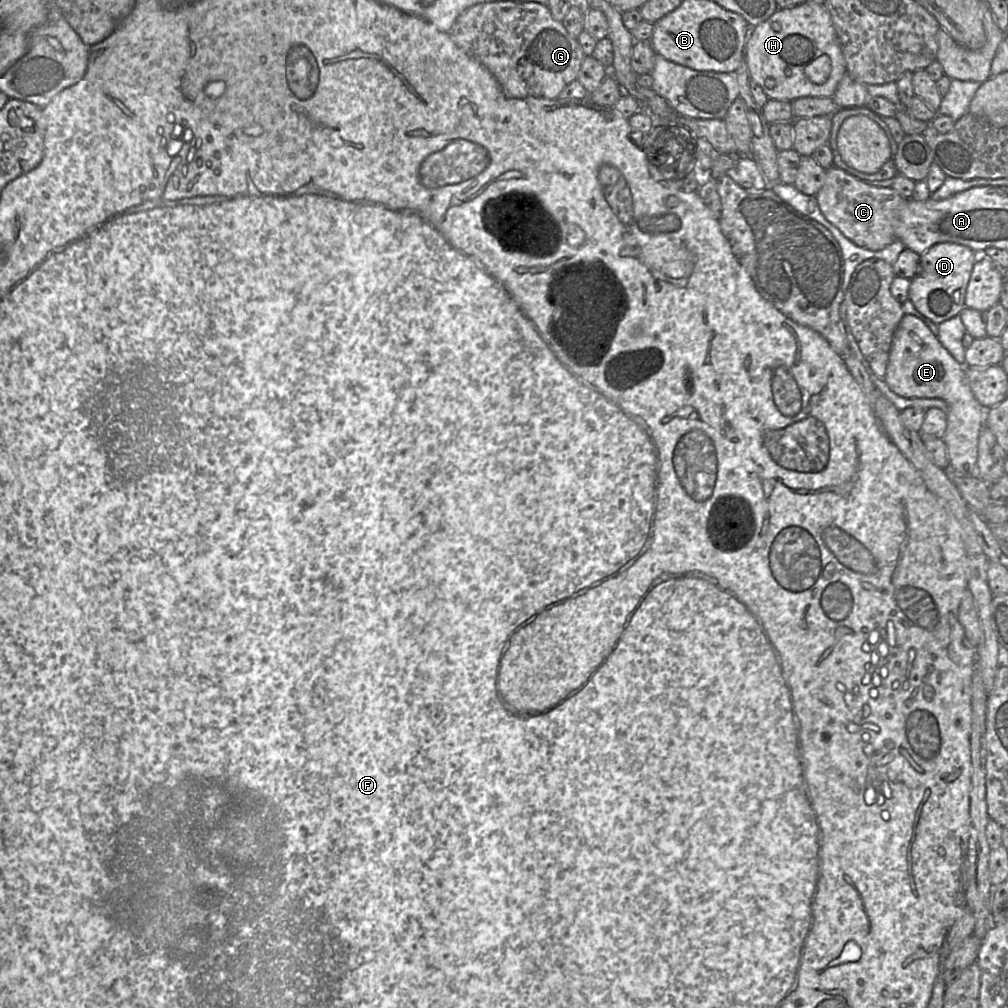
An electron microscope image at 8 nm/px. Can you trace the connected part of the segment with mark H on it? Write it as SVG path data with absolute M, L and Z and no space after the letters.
M809 1L791 8L778 9L769 19L751 28L745 44L744 60L748 66L750 79L762 88L768 99L779 101L792 102L793 100L801 97L832 97L839 82L846 74L846 64L842 53L842 48L833 26L831 16L824 5L824 2Z

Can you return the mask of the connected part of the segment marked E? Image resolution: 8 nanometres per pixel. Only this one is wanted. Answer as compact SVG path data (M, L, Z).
M905 314L894 334L886 374L883 379L891 391L904 398L939 398L948 405L947 427L943 436L952 476L977 476L978 444L986 423L986 411L974 396L966 376L966 366L959 364L928 326L917 317Z

